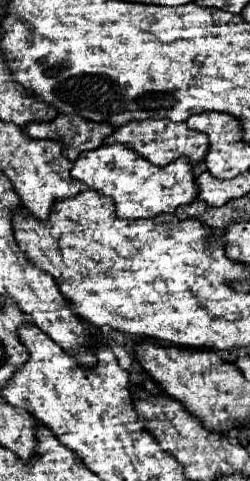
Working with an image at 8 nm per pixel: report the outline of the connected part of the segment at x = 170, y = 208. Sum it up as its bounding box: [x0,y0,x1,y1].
[71,144,197,220]

